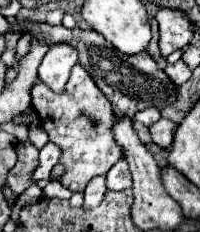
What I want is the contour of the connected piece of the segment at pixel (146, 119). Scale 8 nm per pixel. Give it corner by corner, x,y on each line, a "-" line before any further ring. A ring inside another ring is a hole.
145,109
145,111
139,111
139,113
135,115
135,119
141,121
143,125
151,127
153,123
157,123
157,121
161,119
161,113
159,113
159,109

